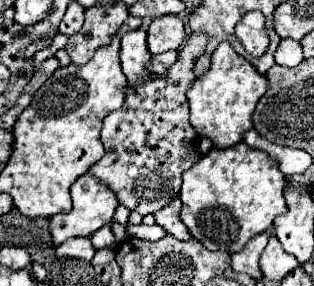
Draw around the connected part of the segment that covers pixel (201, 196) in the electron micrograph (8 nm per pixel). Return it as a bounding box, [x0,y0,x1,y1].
[180,141,286,253]

